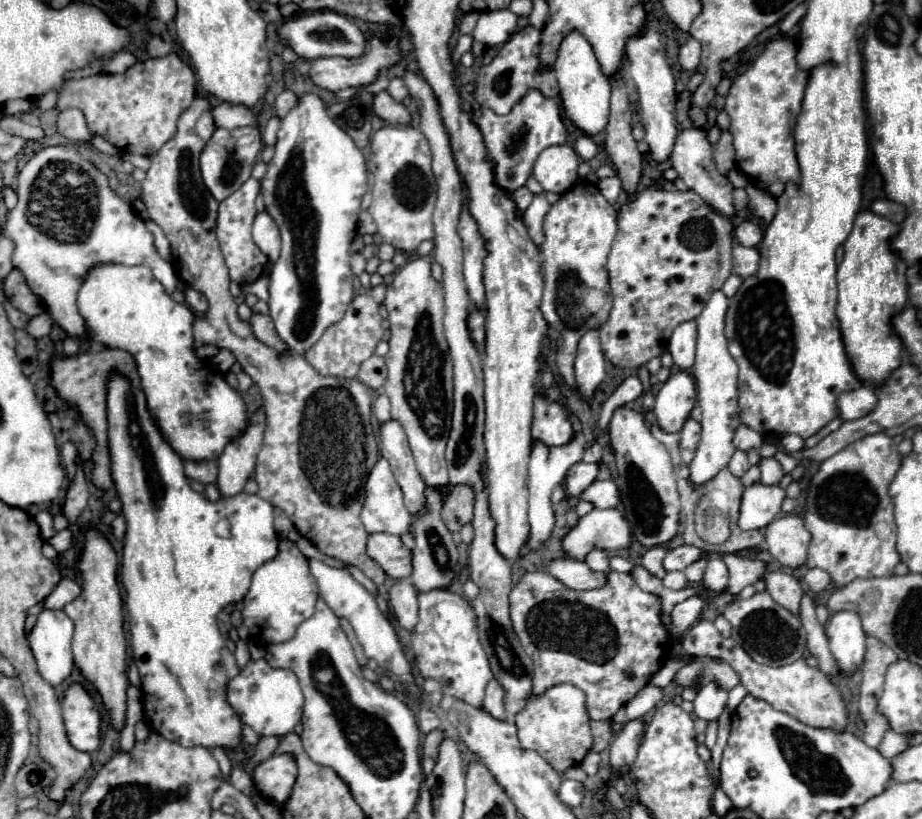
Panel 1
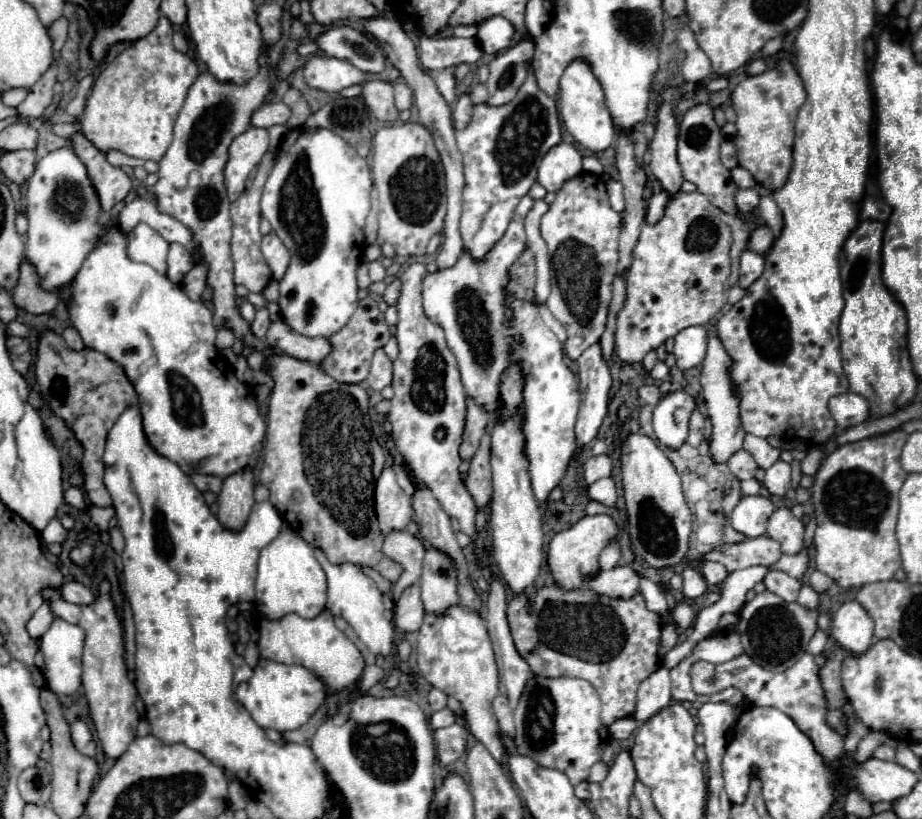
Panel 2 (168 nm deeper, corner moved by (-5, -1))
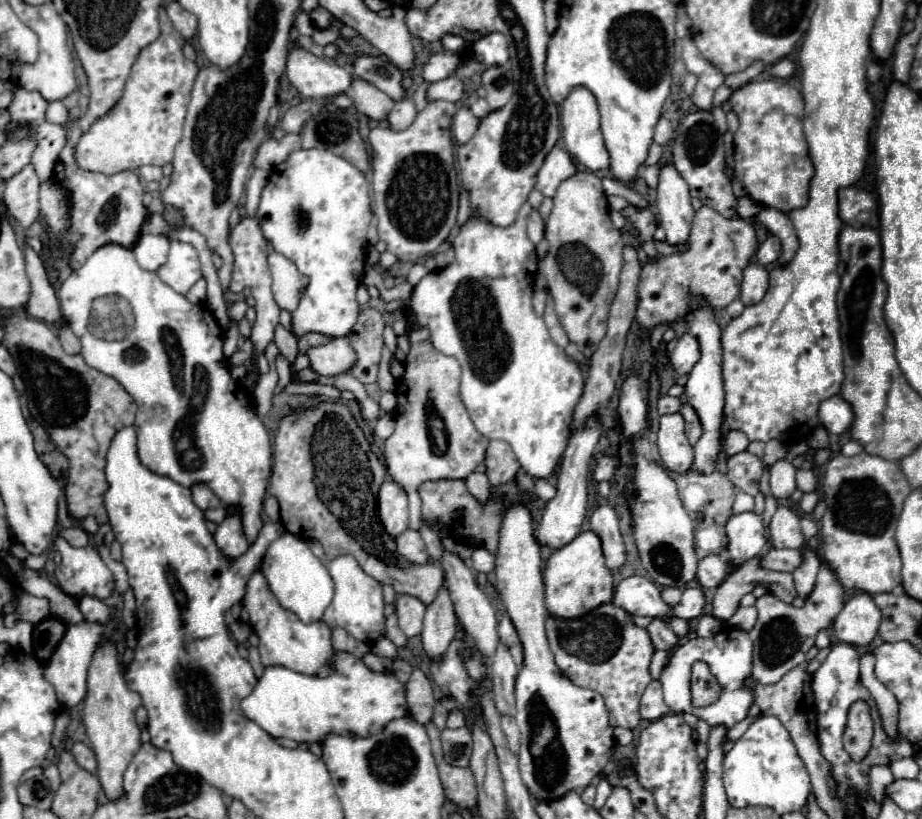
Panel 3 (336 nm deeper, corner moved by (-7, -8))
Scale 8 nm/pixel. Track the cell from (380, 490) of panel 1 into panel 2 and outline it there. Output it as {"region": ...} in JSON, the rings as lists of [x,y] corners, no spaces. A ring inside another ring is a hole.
{"region":[[[385,468],[377,480],[375,512],[383,534],[389,534],[391,530],[403,530],[413,518],[411,498],[399,486],[393,468]]]}

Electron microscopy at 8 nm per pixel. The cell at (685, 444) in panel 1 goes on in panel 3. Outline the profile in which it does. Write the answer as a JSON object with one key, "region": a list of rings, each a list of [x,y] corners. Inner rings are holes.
{"region":[[[683,405],[681,411],[679,411],[685,419],[685,433],[687,433],[687,439],[691,445],[695,445],[699,441],[699,437],[703,435],[703,427],[701,427],[701,421],[695,413],[695,409],[691,405]]]}

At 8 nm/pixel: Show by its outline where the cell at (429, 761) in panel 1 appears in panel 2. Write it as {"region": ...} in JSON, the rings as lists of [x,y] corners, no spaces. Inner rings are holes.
{"region":[[[455,722],[453,726],[435,730],[435,744],[441,766],[447,766],[455,762],[459,756],[463,756],[467,746],[467,730],[463,724]]]}

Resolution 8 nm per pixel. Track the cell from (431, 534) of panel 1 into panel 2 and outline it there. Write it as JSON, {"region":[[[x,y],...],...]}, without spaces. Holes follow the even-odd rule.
{"region":[[[429,548],[423,562],[421,600],[425,614],[441,616],[451,606],[459,604],[457,598],[457,570],[449,556]]]}

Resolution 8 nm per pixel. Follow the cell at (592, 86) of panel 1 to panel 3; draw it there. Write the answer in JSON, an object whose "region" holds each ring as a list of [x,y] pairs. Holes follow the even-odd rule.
{"region":[[[575,87],[567,99],[559,107],[562,139],[567,151],[575,157],[577,163],[585,165],[591,171],[609,167],[609,153],[603,141],[603,133],[599,127],[599,109],[595,95],[587,87]]]}

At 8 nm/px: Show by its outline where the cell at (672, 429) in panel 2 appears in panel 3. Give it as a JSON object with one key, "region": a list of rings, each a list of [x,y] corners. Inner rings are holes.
{"region":[[[681,413],[663,415],[659,419],[659,431],[657,431],[657,447],[663,465],[669,471],[685,473],[693,463],[693,449],[685,435],[685,421]]]}

